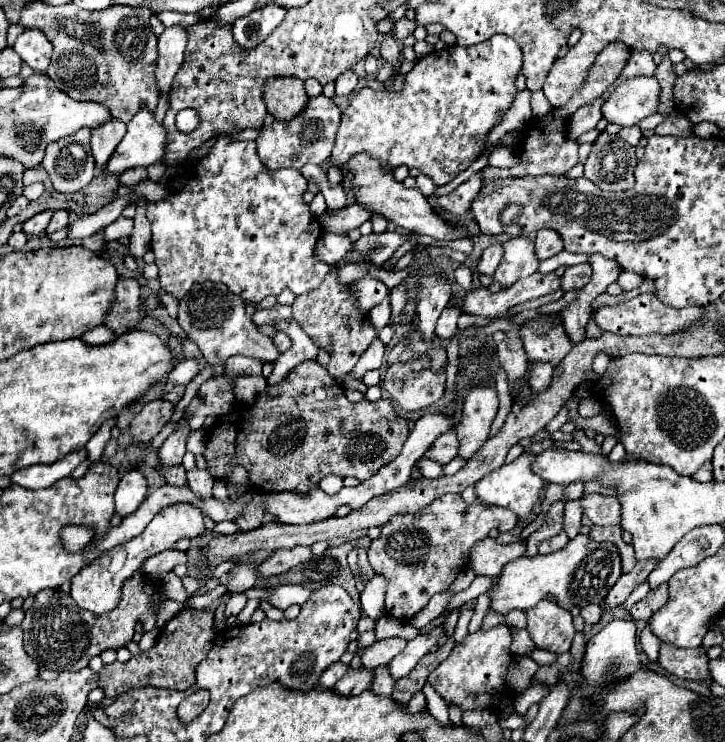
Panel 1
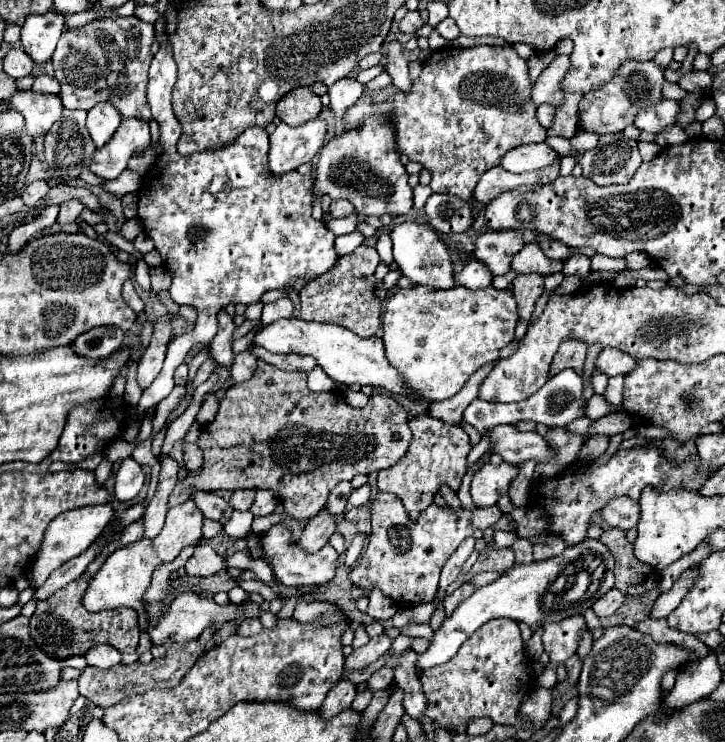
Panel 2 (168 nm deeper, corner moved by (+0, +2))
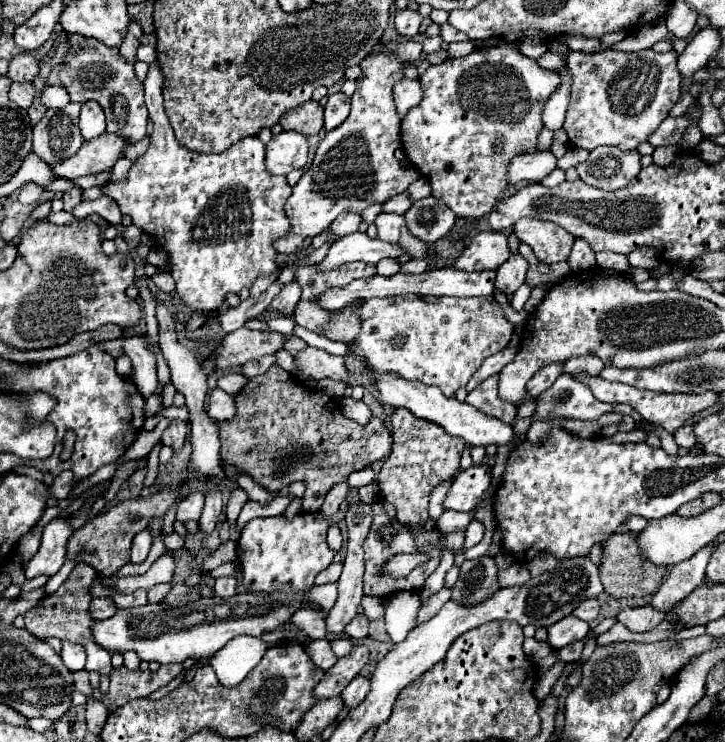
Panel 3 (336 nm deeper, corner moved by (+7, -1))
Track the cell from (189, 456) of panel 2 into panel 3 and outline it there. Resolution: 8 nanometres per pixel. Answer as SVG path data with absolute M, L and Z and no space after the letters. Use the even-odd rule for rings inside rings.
M172 420L172 422L168 424L168 428L164 430L162 444L172 446L174 450L180 450L180 448L184 446L186 434L188 434L188 424L182 422L182 420Z

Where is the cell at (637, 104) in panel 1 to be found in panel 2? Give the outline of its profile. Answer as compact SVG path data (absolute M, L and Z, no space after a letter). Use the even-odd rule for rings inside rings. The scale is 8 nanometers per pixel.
M661 99L657 105L649 105L649 109L641 109L635 117L635 127L641 131L651 131L651 133L661 133L665 127L675 123L675 117L679 113L679 103Z

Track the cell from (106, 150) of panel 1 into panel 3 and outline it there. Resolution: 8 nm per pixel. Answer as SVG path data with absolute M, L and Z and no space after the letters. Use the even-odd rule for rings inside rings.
M86 102L82 104L80 112L80 130L84 140L92 140L100 134L106 132L106 122L104 122L104 112L98 102Z

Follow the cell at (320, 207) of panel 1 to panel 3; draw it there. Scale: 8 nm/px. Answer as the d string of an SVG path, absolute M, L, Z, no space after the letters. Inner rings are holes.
M342 92L330 94L328 102L326 102L326 108L324 108L324 122L326 122L324 128L328 132L338 128L348 118L348 112L350 112L350 98Z

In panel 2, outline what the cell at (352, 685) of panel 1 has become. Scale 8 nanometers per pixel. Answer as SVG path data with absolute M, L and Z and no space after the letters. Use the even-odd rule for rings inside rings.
M345 679L337 681L337 685L333 685L333 689L329 689L325 697L325 703L321 707L321 717L335 717L343 709L349 709L355 695L357 695L355 683L345 681Z

